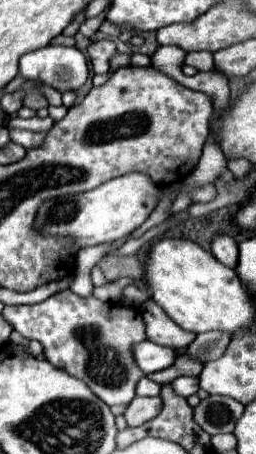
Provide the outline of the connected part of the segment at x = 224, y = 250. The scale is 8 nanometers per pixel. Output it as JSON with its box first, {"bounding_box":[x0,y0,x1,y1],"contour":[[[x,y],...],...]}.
{"bounding_box":[211,235,239,269],"contour":[[[219,235],[213,239],[211,243],[211,253],[217,257],[217,261],[221,261],[223,265],[235,269],[235,263],[237,263],[237,257],[239,257],[239,249],[237,249],[237,243],[233,237],[229,235]]]}

